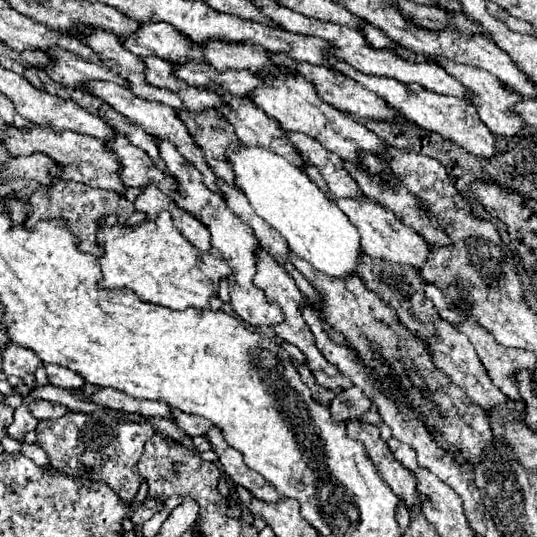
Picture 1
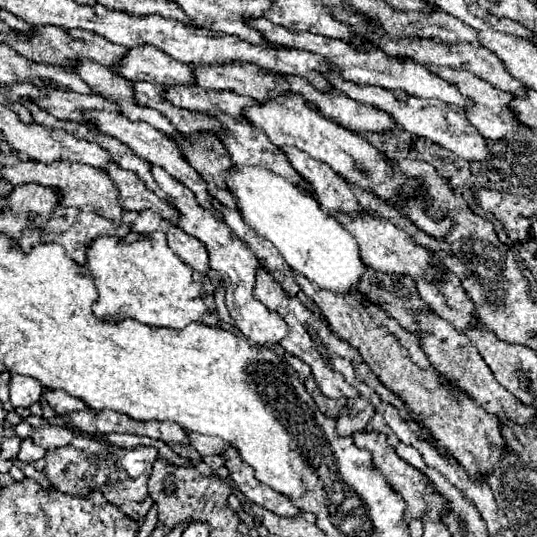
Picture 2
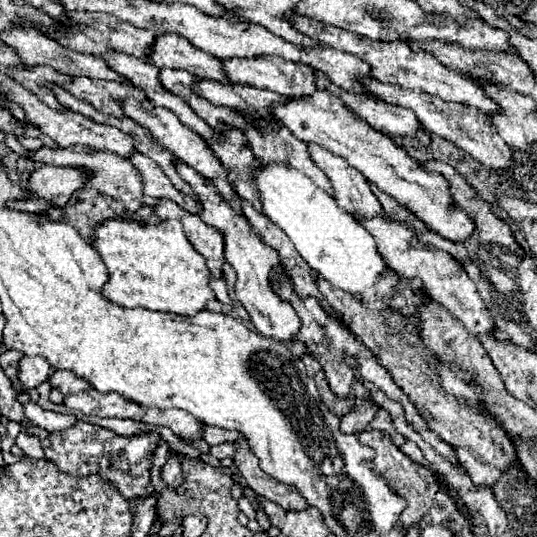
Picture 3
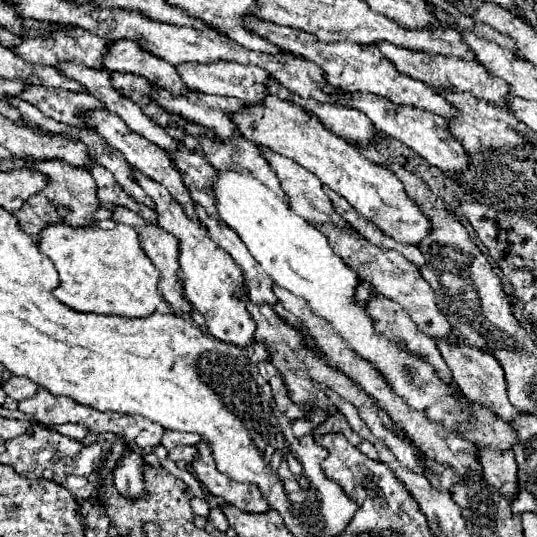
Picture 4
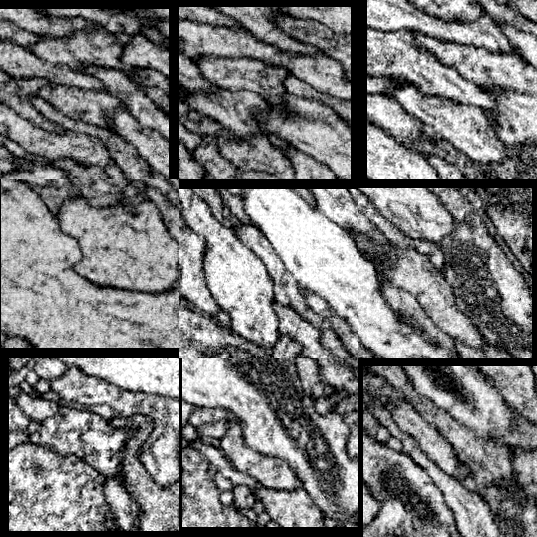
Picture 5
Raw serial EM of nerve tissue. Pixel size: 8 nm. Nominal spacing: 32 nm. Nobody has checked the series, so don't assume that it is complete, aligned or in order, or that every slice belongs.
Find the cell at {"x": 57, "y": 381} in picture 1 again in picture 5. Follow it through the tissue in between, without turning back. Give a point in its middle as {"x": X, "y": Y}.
{"x": 49, "y": 368}

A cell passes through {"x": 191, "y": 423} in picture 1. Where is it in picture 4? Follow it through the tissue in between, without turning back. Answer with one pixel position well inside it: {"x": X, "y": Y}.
{"x": 171, "y": 440}

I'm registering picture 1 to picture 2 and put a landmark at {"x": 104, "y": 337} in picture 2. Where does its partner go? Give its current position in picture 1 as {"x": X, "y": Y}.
{"x": 103, "y": 312}

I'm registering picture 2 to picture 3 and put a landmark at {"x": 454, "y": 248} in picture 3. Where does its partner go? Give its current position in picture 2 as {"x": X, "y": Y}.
{"x": 440, "y": 247}

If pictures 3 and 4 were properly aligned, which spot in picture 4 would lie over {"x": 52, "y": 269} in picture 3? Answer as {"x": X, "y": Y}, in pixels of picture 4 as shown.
{"x": 4, "y": 276}

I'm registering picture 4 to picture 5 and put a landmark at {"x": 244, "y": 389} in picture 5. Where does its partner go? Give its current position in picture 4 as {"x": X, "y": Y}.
{"x": 218, "y": 412}

